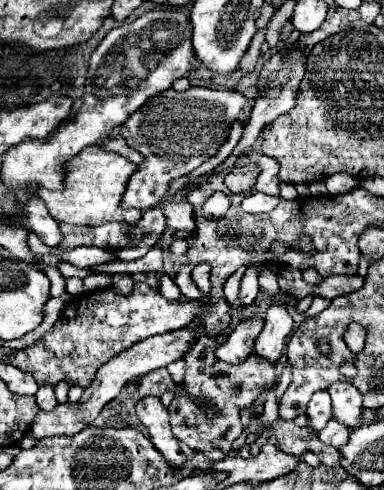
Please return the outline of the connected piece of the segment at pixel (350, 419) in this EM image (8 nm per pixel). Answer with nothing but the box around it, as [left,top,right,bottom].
[330,381,362,427]

